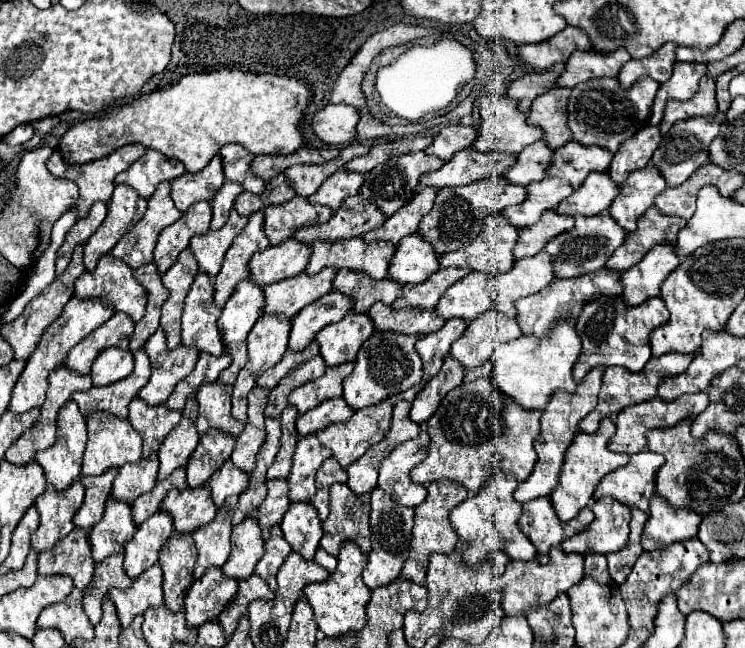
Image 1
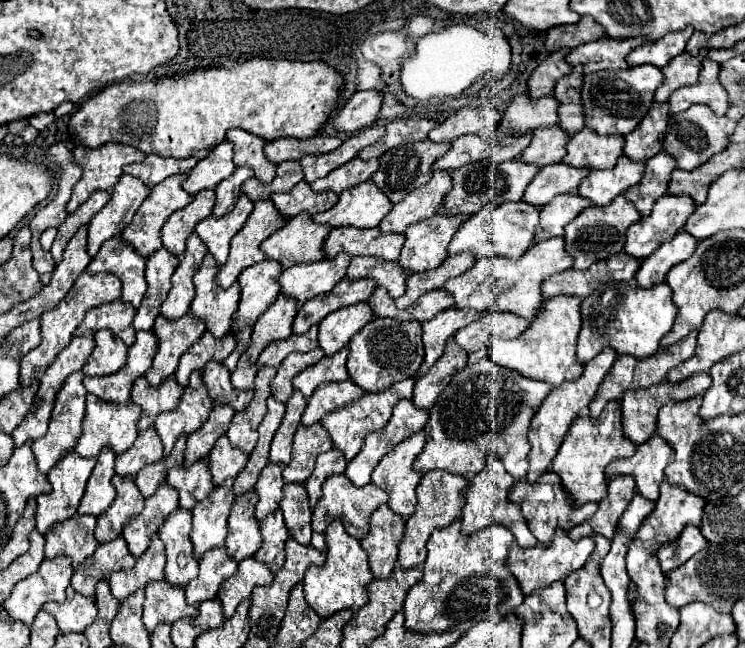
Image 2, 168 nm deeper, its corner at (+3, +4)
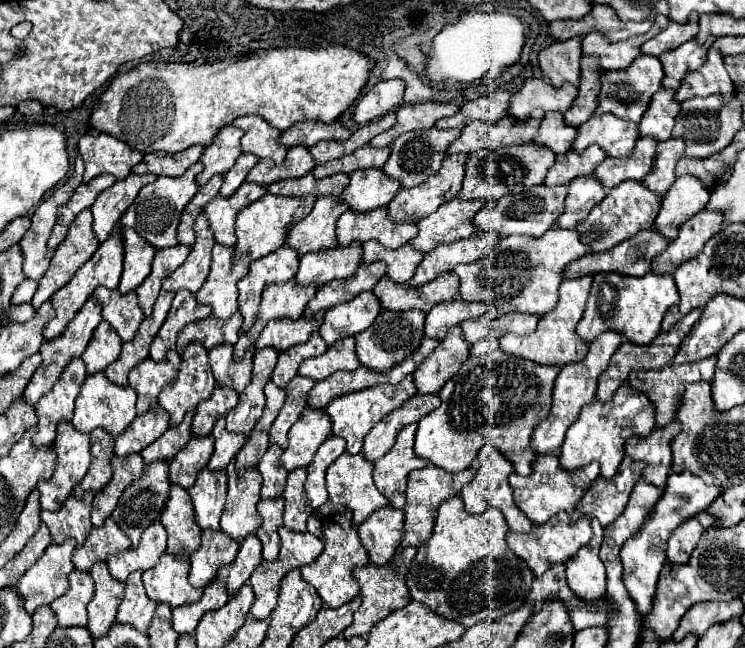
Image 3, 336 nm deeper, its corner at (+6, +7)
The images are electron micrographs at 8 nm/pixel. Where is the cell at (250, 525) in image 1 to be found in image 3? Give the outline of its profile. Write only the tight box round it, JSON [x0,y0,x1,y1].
[220,462,262,542]

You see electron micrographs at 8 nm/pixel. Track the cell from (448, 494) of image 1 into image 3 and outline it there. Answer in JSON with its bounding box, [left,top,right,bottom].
[400,466,476,548]

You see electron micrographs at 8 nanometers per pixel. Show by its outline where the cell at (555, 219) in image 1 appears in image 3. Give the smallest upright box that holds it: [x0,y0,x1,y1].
[556,174,606,228]

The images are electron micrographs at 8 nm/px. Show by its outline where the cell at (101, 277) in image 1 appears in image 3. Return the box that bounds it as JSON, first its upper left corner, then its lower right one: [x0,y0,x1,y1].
[118,228,156,294]

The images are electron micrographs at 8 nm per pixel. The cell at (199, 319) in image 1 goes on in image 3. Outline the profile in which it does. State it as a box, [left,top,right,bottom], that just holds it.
[196,244,250,318]

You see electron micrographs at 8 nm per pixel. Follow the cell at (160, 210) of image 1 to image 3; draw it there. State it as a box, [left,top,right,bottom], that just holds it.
[120,162,204,248]

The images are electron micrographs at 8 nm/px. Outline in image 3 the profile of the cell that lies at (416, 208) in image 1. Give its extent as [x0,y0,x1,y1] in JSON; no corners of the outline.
[388,154,468,220]

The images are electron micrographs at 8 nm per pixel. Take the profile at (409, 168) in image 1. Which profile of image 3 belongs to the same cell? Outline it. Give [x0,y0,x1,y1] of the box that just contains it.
[384,126,462,188]

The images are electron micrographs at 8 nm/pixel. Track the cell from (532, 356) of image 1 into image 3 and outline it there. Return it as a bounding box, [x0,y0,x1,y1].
[500,276,592,366]

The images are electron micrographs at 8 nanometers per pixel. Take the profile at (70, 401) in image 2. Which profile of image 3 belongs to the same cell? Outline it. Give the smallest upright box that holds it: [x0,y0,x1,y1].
[34,358,86,446]

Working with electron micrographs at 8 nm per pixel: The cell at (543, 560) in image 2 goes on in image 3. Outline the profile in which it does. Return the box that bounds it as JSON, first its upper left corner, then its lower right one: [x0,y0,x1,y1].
[508,512,592,576]

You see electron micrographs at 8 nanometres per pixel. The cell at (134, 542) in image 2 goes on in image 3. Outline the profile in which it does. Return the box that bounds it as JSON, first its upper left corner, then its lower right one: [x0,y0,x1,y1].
[112,460,170,546]

